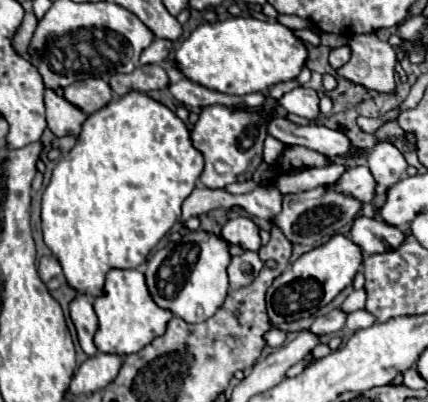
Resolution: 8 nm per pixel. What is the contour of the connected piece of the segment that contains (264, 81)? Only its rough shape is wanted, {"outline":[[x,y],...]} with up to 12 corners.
{"outline":[[277,20],[197,26],[177,68],[245,96],[299,76],[307,46]]}

